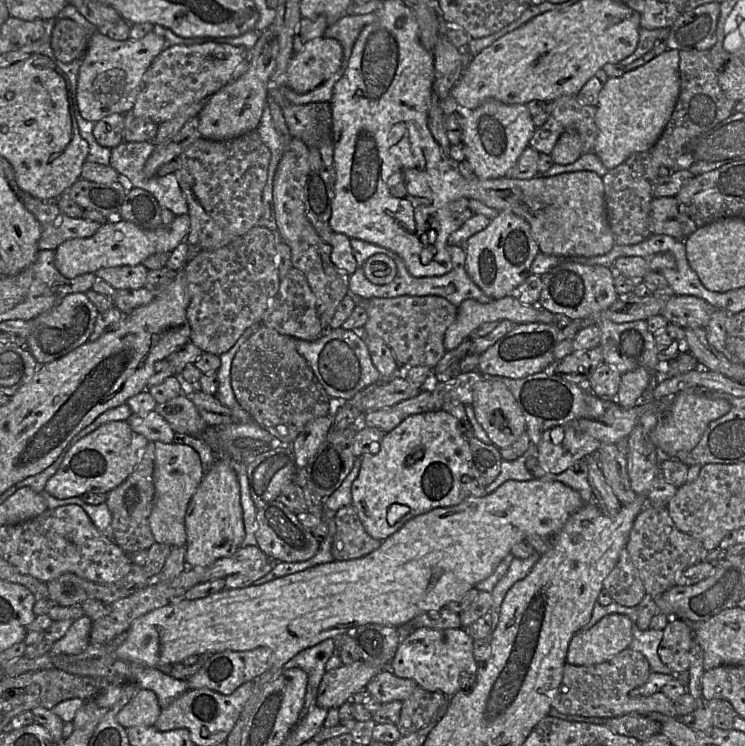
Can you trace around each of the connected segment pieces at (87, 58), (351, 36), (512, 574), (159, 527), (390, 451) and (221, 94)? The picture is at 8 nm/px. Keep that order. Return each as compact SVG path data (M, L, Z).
M99 30L90 36L82 57L75 91L75 106L81 116L93 123L112 114L131 112L144 73L166 47L159 30L146 34L139 40L116 41Z
M375 13L347 14L335 23L328 25L324 36L338 40L343 47L343 60L339 72L347 69L354 43L361 30L375 20Z
M534 552L526 559L514 558L510 564L506 574L500 579L496 584L494 589L491 591L491 596L493 598L493 604L488 613L492 617L492 629L496 628L499 621L500 609L503 600L509 591L509 589L518 581L524 579L536 562L541 558L538 552Z
M181 443L155 444L154 465L154 501L149 517L149 524L156 543L164 543L171 547L186 546L187 533L185 527L186 511L189 503L206 474L199 453L192 447Z
M444 410L408 416L393 430L385 432L377 453L360 457L360 471L351 487L352 505L367 533L380 541L413 517L435 508L457 505L468 497L487 495L486 485L473 462L469 440L461 435L457 419Z
M274 23L263 30L250 50L249 68L238 79L232 80L207 100L199 114L199 132L202 138L212 141L230 140L255 131L264 106L267 104L271 76L278 56L279 41L274 35Z

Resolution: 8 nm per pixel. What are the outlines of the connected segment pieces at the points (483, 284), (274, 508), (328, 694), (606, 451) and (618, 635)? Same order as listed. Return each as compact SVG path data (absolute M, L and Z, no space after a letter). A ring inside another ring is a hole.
M509 210L499 211L489 225L465 244L465 268L472 281L491 299L513 293L531 274L531 265L539 247L531 235L529 223Z
M278 499L257 511L257 530L255 532L259 548L281 562L301 562L312 558L319 549L320 543L312 532L305 528L299 516L291 512Z
M361 660L326 672L318 688L317 705L327 710L341 707L381 670Z
M601 443L596 453L606 483L623 506L632 503L636 493L630 487L627 462L615 444Z
M609 614L601 618L590 629L577 632L572 637L567 650L566 662L578 666L600 664L629 648L632 640L632 622L630 618L624 614Z

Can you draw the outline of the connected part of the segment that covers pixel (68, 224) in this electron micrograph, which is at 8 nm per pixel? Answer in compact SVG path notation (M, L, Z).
M16 181L9 185L26 209L31 212L41 226L39 250L56 250L66 240L93 236L101 224L83 218L71 218L64 214L56 201L42 201L22 191Z

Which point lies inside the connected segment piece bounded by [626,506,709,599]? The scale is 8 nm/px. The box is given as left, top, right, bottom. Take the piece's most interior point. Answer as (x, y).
(659, 551)

